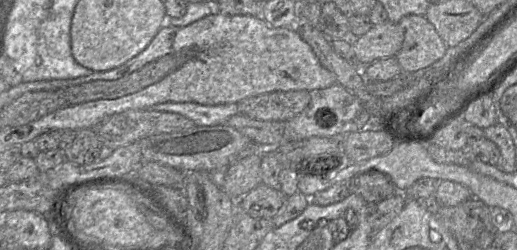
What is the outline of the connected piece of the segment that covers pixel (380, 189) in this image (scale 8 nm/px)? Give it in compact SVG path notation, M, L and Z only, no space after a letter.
M376 169L359 173L345 182L349 194L363 198L368 204L376 204L393 197L397 191L392 178Z

